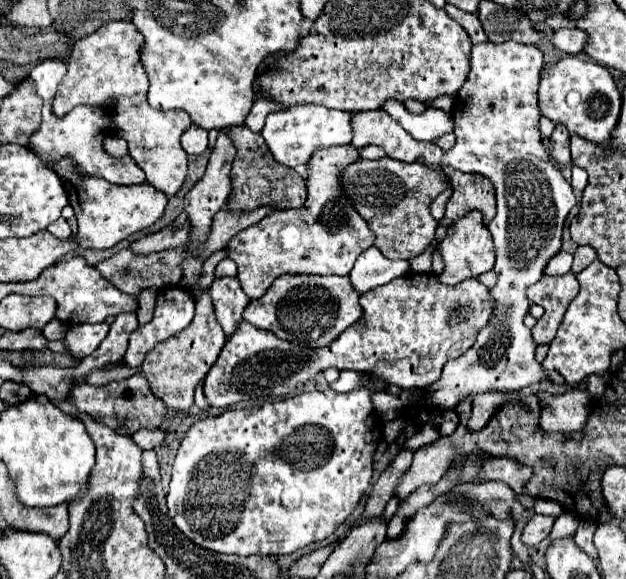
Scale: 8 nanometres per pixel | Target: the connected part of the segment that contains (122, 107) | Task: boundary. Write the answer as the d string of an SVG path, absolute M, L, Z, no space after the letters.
M108 21L108 25L100 27L98 31L90 33L88 37L82 37L74 43L70 59L68 59L68 73L62 79L56 99L54 99L54 113L64 115L76 105L94 105L94 107L106 107L108 95L116 97L116 105L110 109L112 117L112 131L128 141L130 155L134 161L144 169L146 181L152 183L158 191L166 195L178 193L178 189L184 183L186 177L186 151L180 145L182 133L192 125L186 111L156 111L148 105L146 91L148 91L148 75L144 73L144 63L140 61L140 45L144 45L144 37L140 37L140 31L130 21Z

